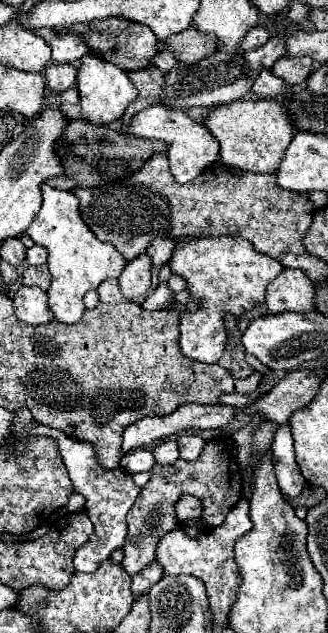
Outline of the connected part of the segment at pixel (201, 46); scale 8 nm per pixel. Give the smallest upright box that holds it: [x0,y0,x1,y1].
[158,27,216,65]

